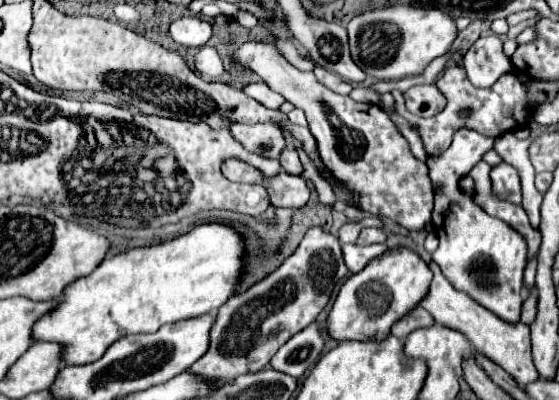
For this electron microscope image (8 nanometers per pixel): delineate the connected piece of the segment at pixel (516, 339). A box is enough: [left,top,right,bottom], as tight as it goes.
[421,262,539,384]

